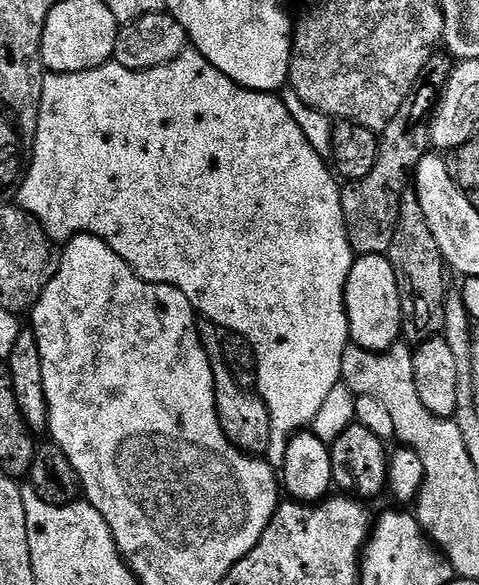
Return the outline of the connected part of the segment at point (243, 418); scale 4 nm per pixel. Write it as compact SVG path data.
M201 318L197 321L197 329L201 335L201 345L205 348L211 362L217 417L223 426L223 434L227 434L230 442L241 452L250 454L268 453L269 443L271 442L271 414L263 398L256 391L240 384L231 374L231 370L225 364L225 355L221 345L223 336L217 325Z

